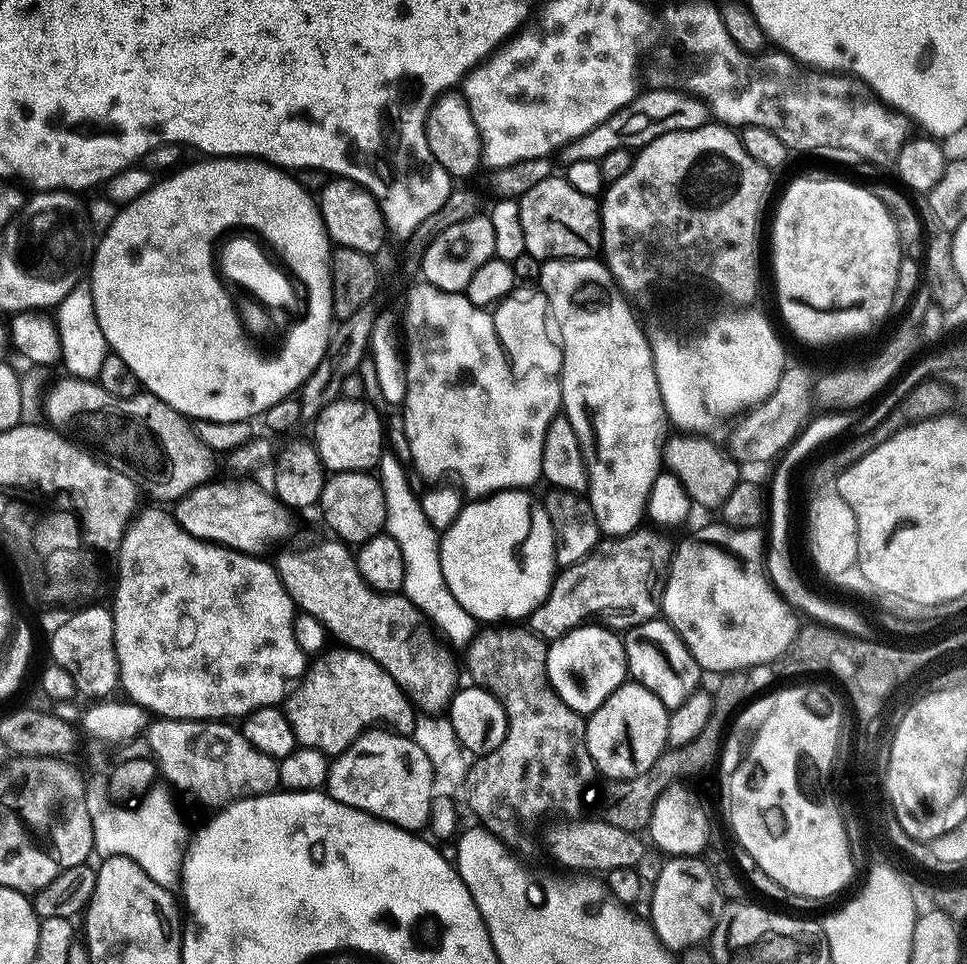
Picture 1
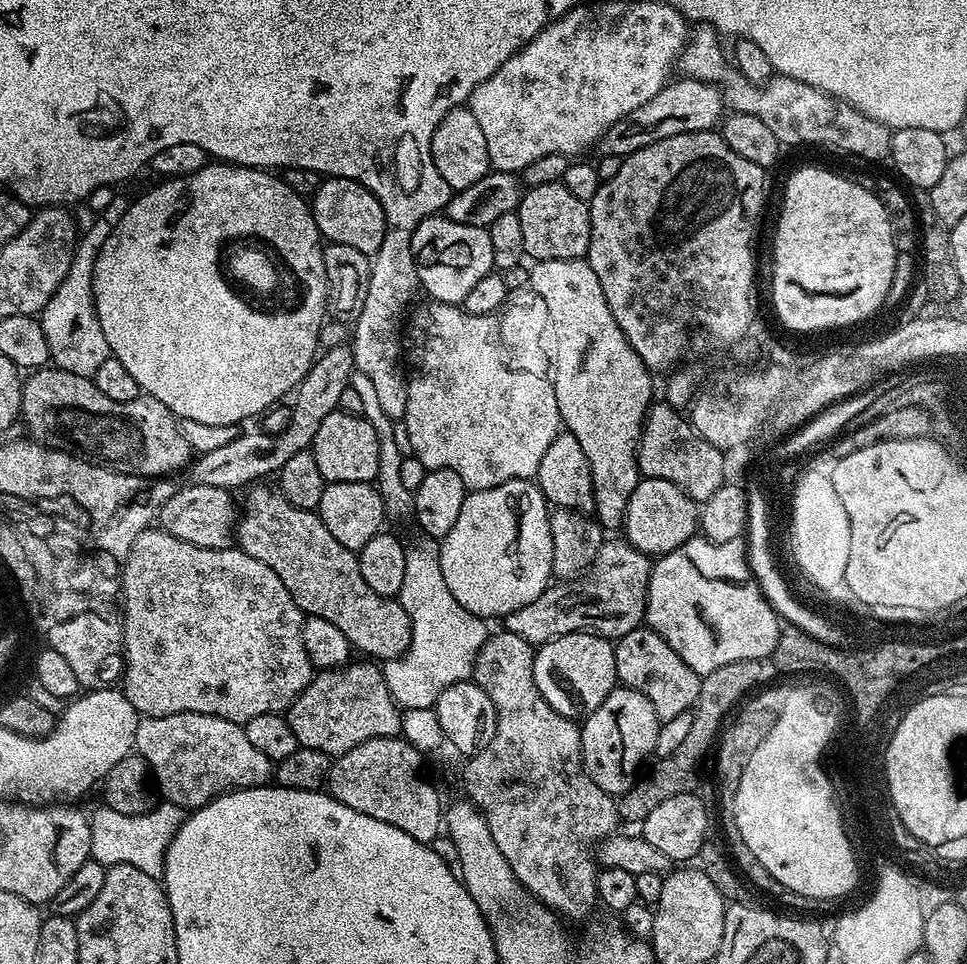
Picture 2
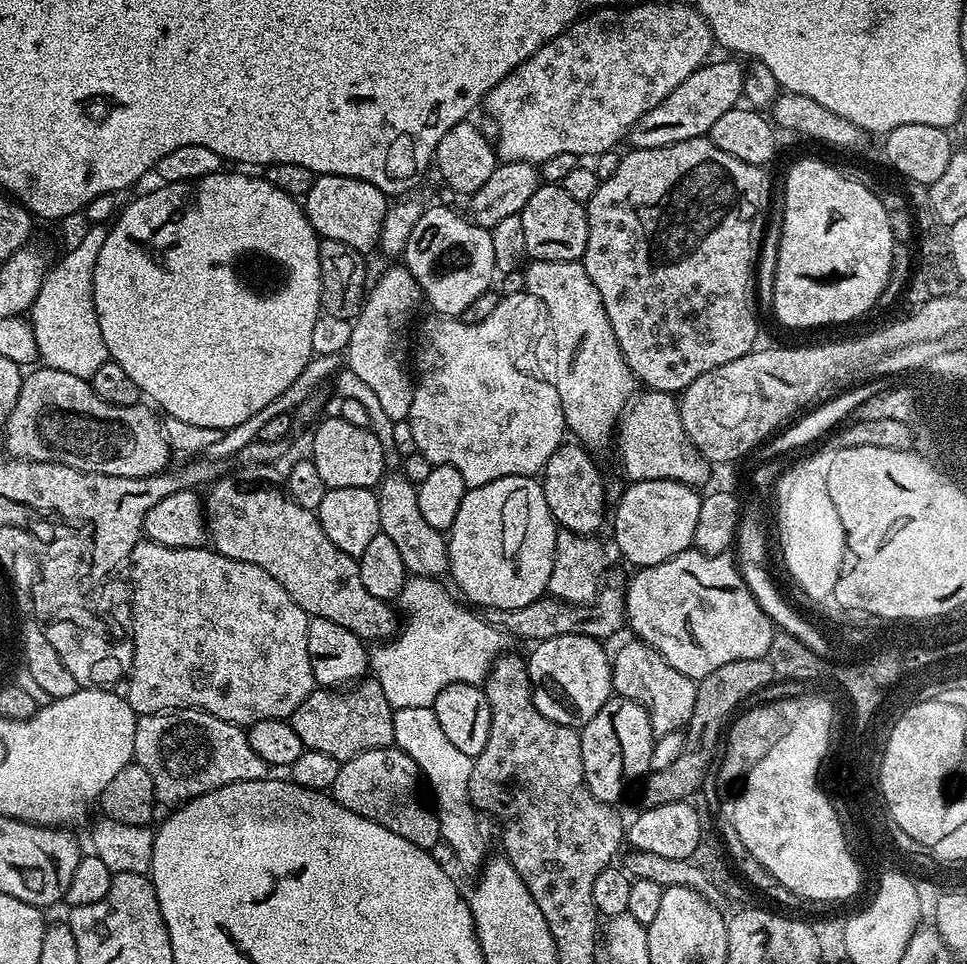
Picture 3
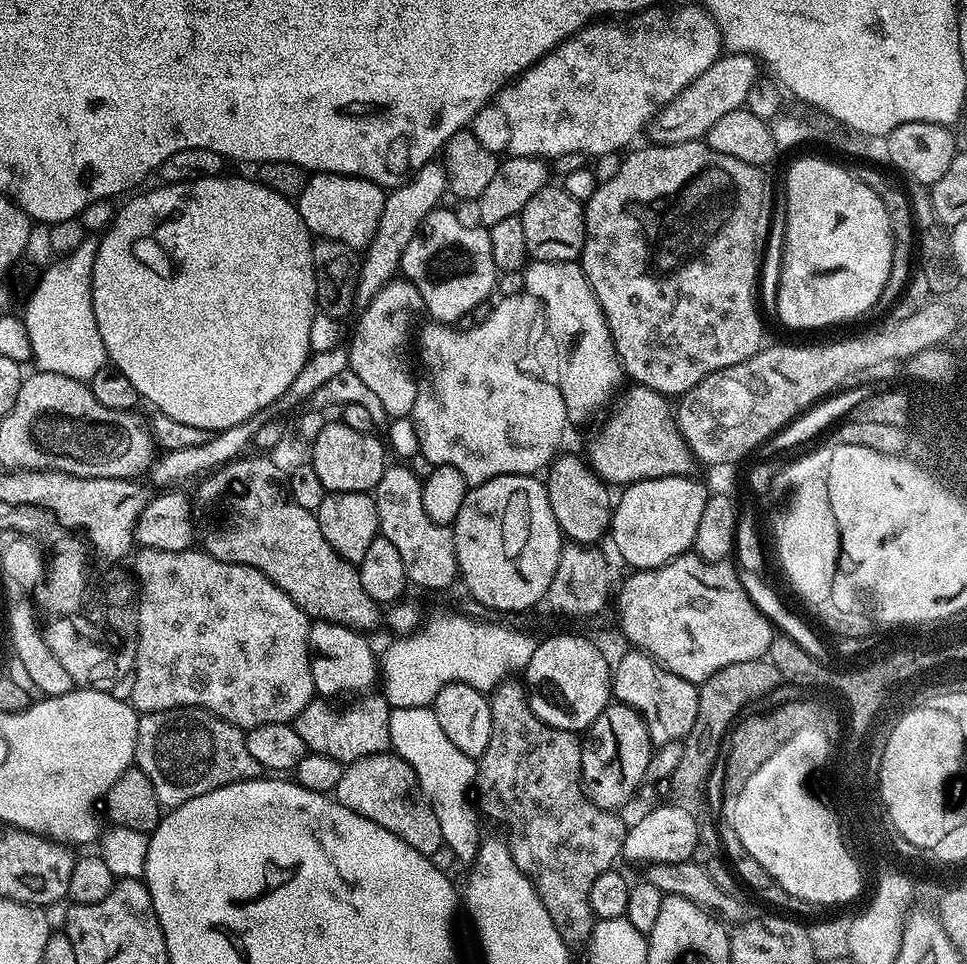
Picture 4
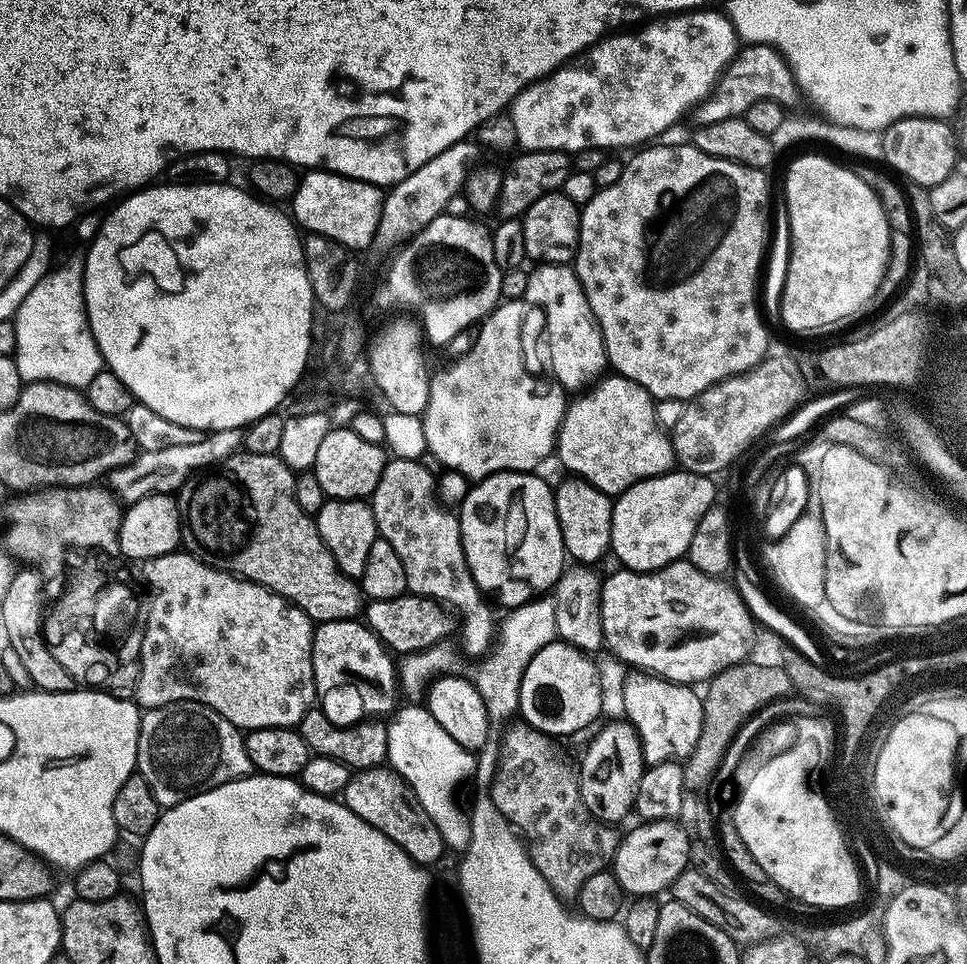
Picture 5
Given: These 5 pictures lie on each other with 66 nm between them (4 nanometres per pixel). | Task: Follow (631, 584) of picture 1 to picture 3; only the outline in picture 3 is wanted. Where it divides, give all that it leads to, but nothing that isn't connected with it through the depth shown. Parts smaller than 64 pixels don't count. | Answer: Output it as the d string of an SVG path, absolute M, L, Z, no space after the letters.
M607 585L603 587L592 605L573 606L554 598L543 596L535 600L530 606L515 608L514 611L502 610L501 607L486 607L481 609L481 618L492 626L511 634L516 638L532 640L540 643L541 640L560 636L583 635L599 640L625 627L627 616L625 614L625 591L620 587Z

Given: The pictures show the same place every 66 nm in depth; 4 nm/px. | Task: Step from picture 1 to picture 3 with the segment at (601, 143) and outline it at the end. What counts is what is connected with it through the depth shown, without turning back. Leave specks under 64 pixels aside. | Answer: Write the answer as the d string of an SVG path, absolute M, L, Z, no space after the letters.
M735 59L716 60L705 63L682 86L678 86L654 110L646 110L638 122L628 131L626 140L632 148L661 148L667 144L677 144L690 138L707 136L710 126L726 114L726 110L737 107L744 95L745 65L735 64Z

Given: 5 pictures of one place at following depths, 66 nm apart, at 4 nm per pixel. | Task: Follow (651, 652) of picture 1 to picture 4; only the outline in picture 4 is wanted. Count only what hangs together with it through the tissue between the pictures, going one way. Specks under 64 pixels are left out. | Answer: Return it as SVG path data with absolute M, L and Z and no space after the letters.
M630 650L622 658L618 668L610 672L612 693L617 701L630 706L644 720L653 745L669 744L675 740L683 741L698 718L698 698L700 689L686 678L678 678L670 670L656 663L646 652Z

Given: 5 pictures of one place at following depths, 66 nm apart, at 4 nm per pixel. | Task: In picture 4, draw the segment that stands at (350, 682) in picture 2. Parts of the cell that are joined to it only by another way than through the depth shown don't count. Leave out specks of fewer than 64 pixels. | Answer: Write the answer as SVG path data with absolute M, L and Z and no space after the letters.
M368 694L357 700L360 700L357 704L352 704L339 712L338 709L328 705L331 703L327 699L313 698L296 715L294 727L298 730L298 738L302 738L309 752L317 752L326 758L334 758L339 764L347 766L353 764L358 758L387 752L392 748L390 738L392 708L389 707L383 695Z

